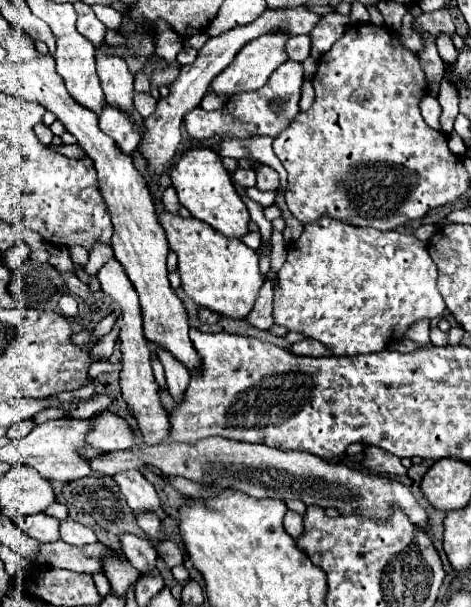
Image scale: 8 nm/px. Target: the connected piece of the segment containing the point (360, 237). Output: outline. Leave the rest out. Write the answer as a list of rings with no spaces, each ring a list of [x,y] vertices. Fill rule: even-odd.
[[[320,217],[308,223],[302,237],[290,243],[278,279],[280,285],[274,295],[276,325],[322,341],[338,357],[382,351],[390,341],[402,337],[414,321],[424,317],[434,319],[446,309],[436,287],[438,269],[428,255],[426,243],[418,241],[414,235],[354,227],[332,217]]]

